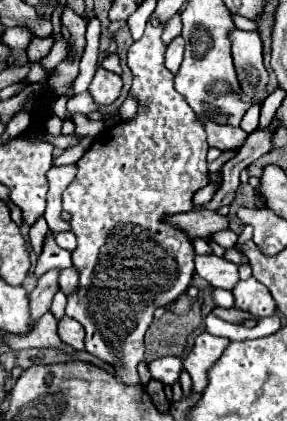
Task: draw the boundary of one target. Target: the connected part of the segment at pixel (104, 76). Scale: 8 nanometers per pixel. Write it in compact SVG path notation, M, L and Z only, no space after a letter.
M102 66L96 70L96 76L88 88L88 92L92 94L94 102L100 106L108 106L112 104L120 92L122 92L122 76L104 70Z

